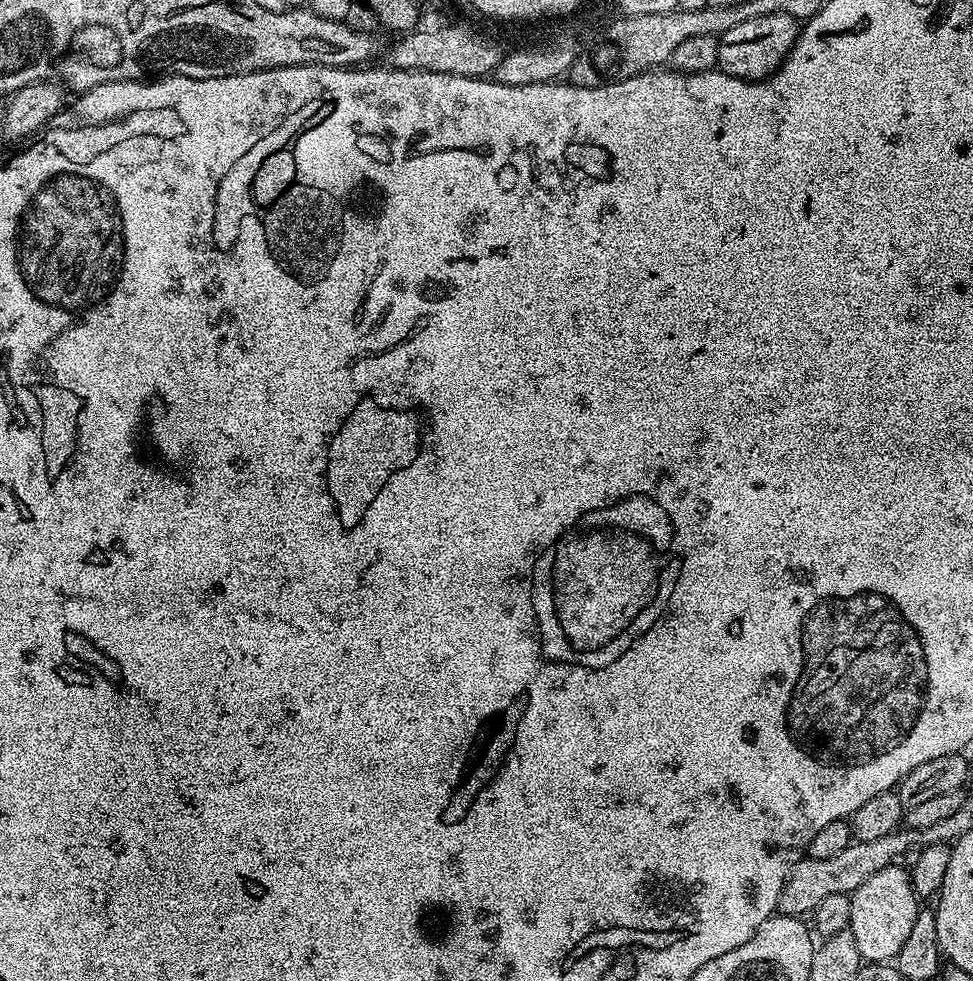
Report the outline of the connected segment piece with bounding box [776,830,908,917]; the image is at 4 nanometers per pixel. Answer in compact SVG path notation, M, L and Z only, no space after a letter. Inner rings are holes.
M897 830L890 834L882 834L874 842L856 840L849 844L842 854L834 854L834 858L825 860L800 860L791 874L788 881L782 886L782 894L776 903L776 912L782 916L794 916L805 911L805 909L815 910L818 902L823 902L825 898L830 898L830 894L842 894L847 896L866 878L870 878L879 868L886 868L895 865L906 853L908 844L904 839L903 831Z

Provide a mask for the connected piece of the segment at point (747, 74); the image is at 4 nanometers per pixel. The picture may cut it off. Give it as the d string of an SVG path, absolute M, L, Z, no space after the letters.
M781 12L762 14L762 18L750 18L750 22L738 22L738 26L726 30L718 38L720 49L716 63L719 71L743 80L766 80L796 45L797 35L798 21Z

